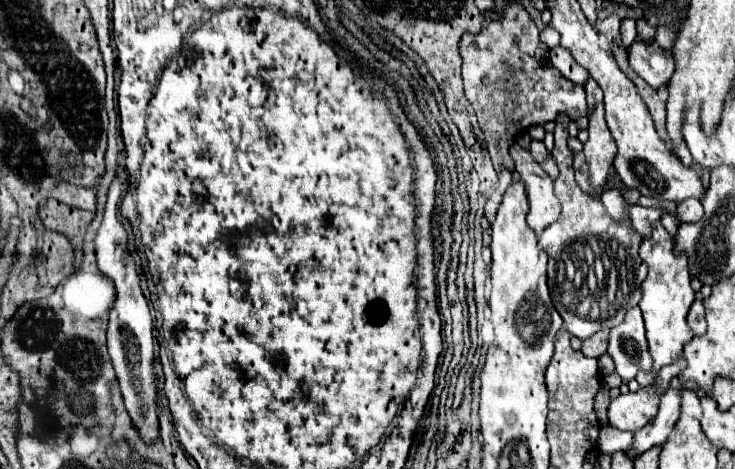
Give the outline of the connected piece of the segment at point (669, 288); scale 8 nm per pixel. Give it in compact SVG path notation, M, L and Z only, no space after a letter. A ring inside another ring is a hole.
M655 223L651 239L645 239L639 249L641 259L649 265L649 275L641 285L641 301L639 307L643 311L647 343L653 355L653 373L659 373L663 365L675 363L683 355L683 345L693 339L693 331L687 323L687 311L695 299L695 293L689 285L687 259L683 255L673 253L673 237L663 229L661 223Z

